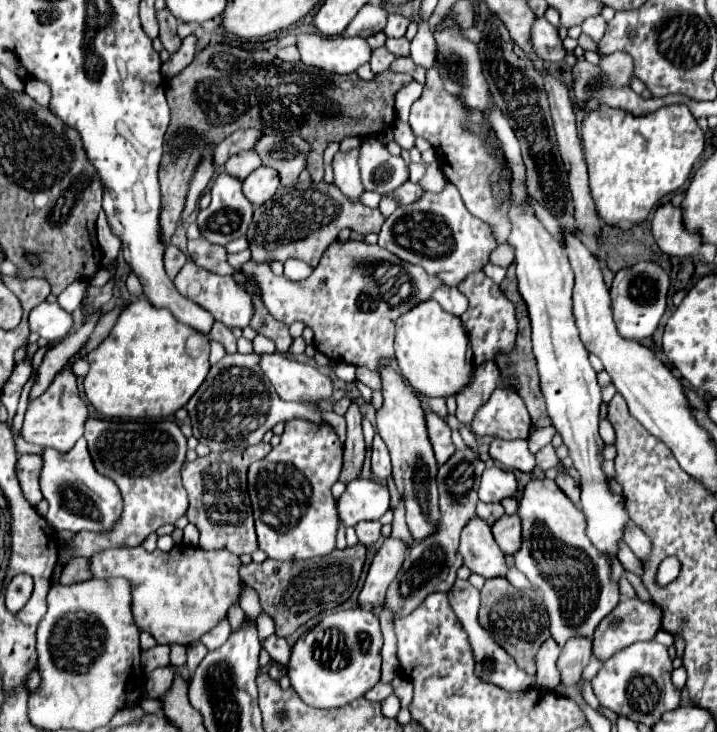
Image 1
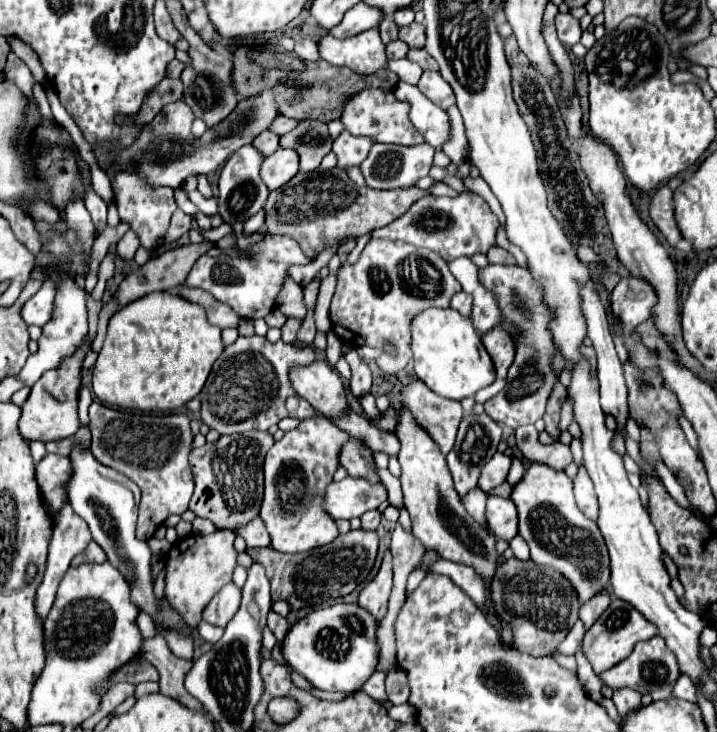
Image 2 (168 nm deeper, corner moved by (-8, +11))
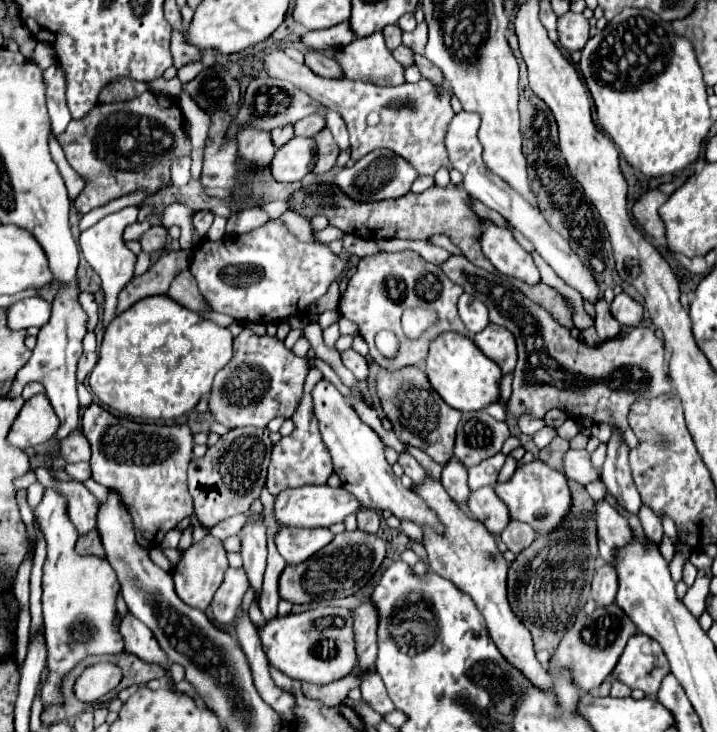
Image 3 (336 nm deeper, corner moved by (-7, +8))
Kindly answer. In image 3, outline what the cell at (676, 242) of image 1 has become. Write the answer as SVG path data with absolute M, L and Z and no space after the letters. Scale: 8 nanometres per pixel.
M650 190L646 192L632 208L634 218L638 220L638 224L652 236L652 238L664 238L666 236L666 228L664 222L658 214L658 208L668 200L668 194L660 192L660 190Z

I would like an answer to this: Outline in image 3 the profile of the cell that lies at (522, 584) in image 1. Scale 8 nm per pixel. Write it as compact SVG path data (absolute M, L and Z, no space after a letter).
M512 520L502 532L502 542L514 554L520 554L524 548L528 548L534 542L534 538L536 538L536 532L528 524L516 522L516 520Z

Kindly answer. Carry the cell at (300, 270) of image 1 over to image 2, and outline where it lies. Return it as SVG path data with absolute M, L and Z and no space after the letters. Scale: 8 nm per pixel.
M265 235L257 245L243 249L239 255L201 255L187 275L187 285L201 287L209 291L217 301L229 305L239 317L261 319L269 315L275 307L275 299L283 287L285 277L289 277L291 265L307 265L309 259L301 251L299 243L287 235Z

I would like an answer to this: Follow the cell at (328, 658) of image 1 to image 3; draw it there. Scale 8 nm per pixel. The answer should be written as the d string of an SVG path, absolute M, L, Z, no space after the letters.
M314 608L300 614L278 616L276 620L266 622L262 630L258 630L264 652L268 656L270 666L278 668L286 676L312 682L312 684L330 684L356 668L356 642L352 632L352 614L346 608Z

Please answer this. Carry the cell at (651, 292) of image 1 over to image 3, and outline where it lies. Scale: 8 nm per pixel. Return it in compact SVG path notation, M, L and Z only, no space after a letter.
M620 292L620 294L616 294L614 302L610 304L610 312L622 326L634 328L642 322L644 306L640 302L636 302L634 298L630 298L626 292Z

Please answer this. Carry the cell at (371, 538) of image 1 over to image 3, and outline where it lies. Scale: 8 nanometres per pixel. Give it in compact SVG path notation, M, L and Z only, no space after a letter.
M362 508L358 514L358 528L368 532L368 534L376 534L378 528L380 528L380 514L376 510L368 510L368 508Z

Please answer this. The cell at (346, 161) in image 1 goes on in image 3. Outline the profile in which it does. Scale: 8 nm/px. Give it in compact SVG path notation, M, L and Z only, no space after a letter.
M328 110L326 126L330 128L330 132L332 132L332 136L334 136L334 140L336 140L338 148L340 148L340 150L348 150L348 148L350 148L350 144L348 144L348 130L346 130L344 120L342 120L336 112Z

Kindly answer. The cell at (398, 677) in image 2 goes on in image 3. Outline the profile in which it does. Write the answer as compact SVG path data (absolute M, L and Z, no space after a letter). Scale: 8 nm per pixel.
M374 672L374 674L368 674L362 682L362 698L380 714L386 714L386 712L392 712L394 710L394 704L388 696L388 690L384 688L384 682L380 680L380 676Z

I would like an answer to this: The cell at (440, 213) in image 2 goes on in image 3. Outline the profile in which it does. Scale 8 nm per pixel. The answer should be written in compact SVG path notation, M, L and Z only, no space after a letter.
M482 218L480 226L482 226L482 234L478 236L478 242L482 254L494 264L494 268L500 274L524 280L528 284L540 282L538 268L534 266L530 254L514 240L508 228L496 226L488 218Z

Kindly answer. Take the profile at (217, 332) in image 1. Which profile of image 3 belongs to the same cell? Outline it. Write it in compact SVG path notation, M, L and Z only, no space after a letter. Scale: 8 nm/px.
M188 270L180 272L174 278L174 282L170 284L168 296L172 296L172 300L182 304L184 308L188 308L192 312L198 312L198 316L204 316L206 312L212 312L212 308L208 306L208 302L200 294L200 290L196 286L196 280L192 278L192 274Z

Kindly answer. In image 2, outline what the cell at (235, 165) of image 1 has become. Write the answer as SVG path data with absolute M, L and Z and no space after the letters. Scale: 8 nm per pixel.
M263 131L261 135L255 137L253 145L255 145L265 157L269 157L269 155L273 155L273 153L279 149L279 135L273 133L273 131Z

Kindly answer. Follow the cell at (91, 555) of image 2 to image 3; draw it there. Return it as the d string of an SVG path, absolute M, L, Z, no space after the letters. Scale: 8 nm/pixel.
M92 530L92 532L84 534L84 536L80 536L78 542L76 542L76 552L78 552L80 556L92 554L92 556L100 556L100 558L104 558L104 548L102 548L102 544L100 544L100 536L98 536L98 532Z

